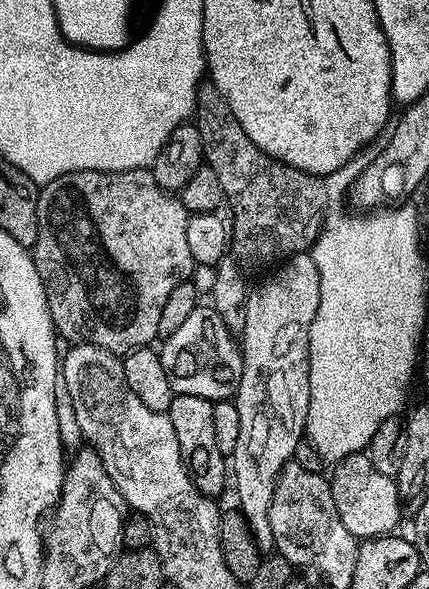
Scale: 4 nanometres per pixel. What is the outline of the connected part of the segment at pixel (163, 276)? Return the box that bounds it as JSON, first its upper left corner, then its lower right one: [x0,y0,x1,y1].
[30,168,194,358]

